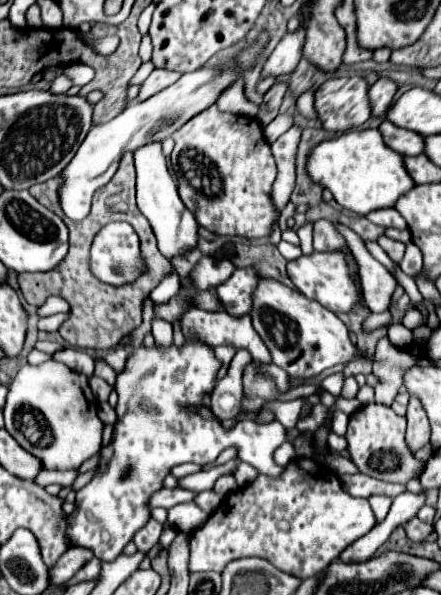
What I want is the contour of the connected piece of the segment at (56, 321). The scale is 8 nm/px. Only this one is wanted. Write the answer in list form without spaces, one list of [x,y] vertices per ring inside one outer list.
[[[68,313],[53,314],[51,316],[47,316],[47,318],[41,318],[37,326],[39,326],[39,330],[49,330],[49,332],[51,332],[51,330],[57,330],[57,328],[61,326],[61,322],[68,317]]]

